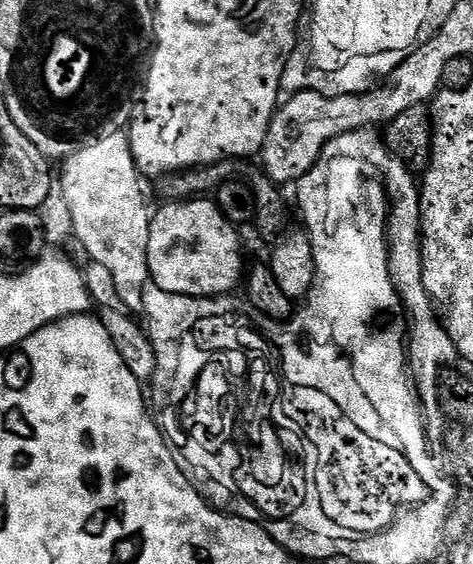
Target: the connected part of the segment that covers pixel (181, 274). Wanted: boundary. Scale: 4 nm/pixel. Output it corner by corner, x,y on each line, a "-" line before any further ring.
190,199
164,204
150,218
148,243
148,267
150,278
161,290
172,294
193,297
226,296
243,277
245,266
241,259
241,245
234,225
226,220
216,202
209,199

